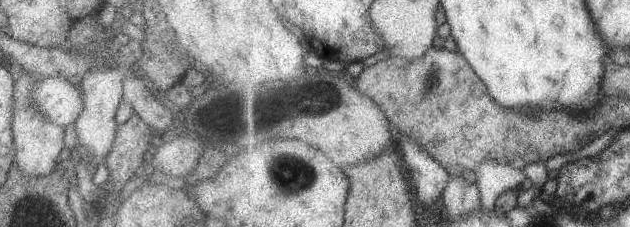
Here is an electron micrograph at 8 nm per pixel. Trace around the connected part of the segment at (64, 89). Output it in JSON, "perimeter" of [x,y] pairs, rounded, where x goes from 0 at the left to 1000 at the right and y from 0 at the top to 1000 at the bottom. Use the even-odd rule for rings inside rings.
{"perimeter":[[[97,344],[62,352],[48,441],[67,502],[98,564],[116,546],[132,480],[129,392],[122,366]]]}

